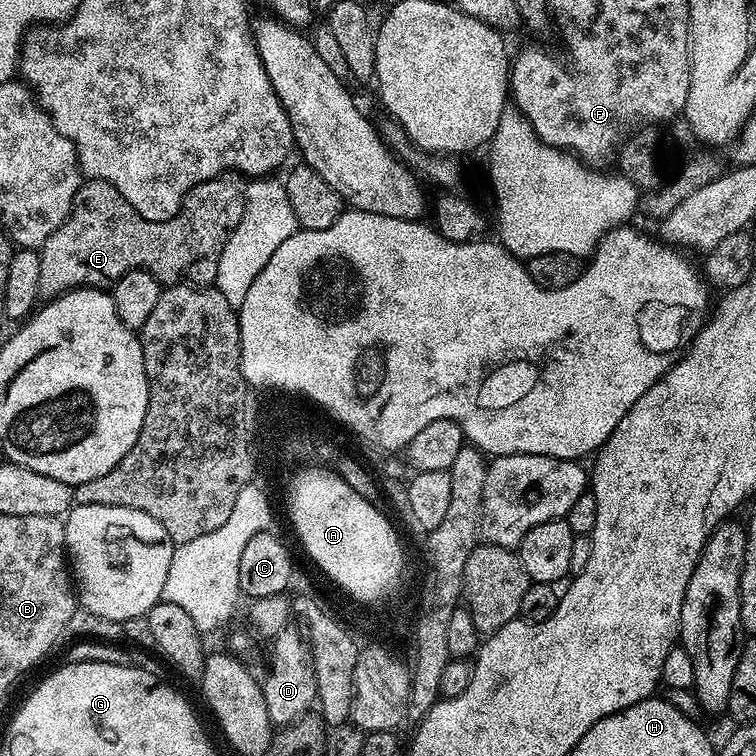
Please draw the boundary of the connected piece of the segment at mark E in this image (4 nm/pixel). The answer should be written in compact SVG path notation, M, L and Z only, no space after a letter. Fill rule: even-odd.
M232 174L216 176L213 180L207 180L201 184L195 184L195 186L186 194L186 198L182 202L182 206L178 210L178 214L174 214L174 218L170 218L166 222L155 224L146 218L142 218L138 213L136 213L134 206L130 206L130 202L126 202L126 198L122 198L122 194L118 194L118 190L110 182L106 182L105 180L89 179L87 182L81 183L80 192L76 195L76 202L72 213L68 215L64 224L62 226L58 226L58 230L54 230L54 234L50 234L50 238L46 238L44 245L38 249L40 254L40 265L42 266L42 271L38 273L38 286L40 287L41 297L55 298L63 294L63 292L72 291L73 288L107 289L109 286L115 284L118 278L122 278L122 274L126 274L135 268L144 268L150 274L154 274L159 278L161 285L164 286L187 283L193 286L211 285L218 274L218 258L222 258L222 250L226 246L226 242L230 238L230 234L238 226L238 222L244 213L244 186L245 181Z

